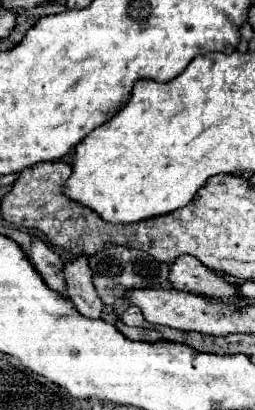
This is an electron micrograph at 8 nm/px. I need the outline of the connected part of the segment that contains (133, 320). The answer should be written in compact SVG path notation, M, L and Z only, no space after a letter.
M130 306L124 310L122 314L122 320L128 324L128 326L140 326L140 328L152 328L152 324L144 318L144 314L140 314L140 310L136 310L136 306Z

